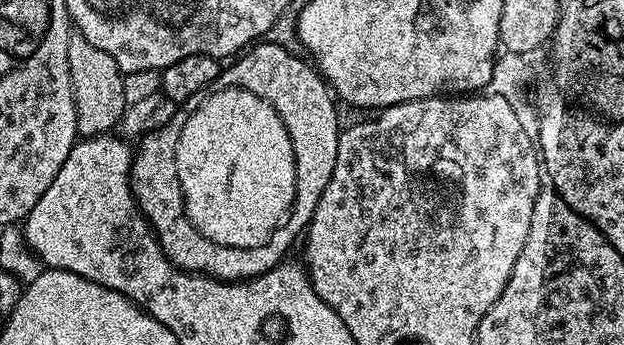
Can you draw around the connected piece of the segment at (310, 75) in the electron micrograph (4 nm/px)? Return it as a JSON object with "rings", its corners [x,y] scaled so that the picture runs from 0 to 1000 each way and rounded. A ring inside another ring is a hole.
{"rings":[[[420,116],[402,130],[386,162],[367,183],[369,194],[351,212],[348,246],[388,249],[397,267],[410,267],[455,348],[462,394],[468,406],[468,441],[474,464],[474,557],[465,623],[434,672],[426,701],[404,719],[372,719],[341,701],[327,719],[327,771],[337,777],[330,803],[353,806],[359,817],[378,817],[413,806],[439,771],[454,768],[458,733],[471,699],[497,652],[497,629],[506,614],[506,591],[532,522],[532,487],[538,487],[538,417],[545,386],[542,319],[535,310],[537,275],[524,235],[489,165],[476,168],[470,142],[444,133]]]}

